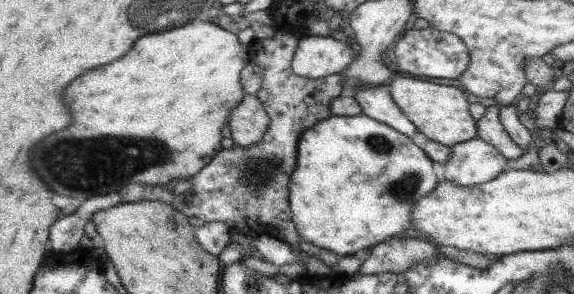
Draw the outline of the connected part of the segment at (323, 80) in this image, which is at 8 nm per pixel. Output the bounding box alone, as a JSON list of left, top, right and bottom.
[189,30,343,278]

